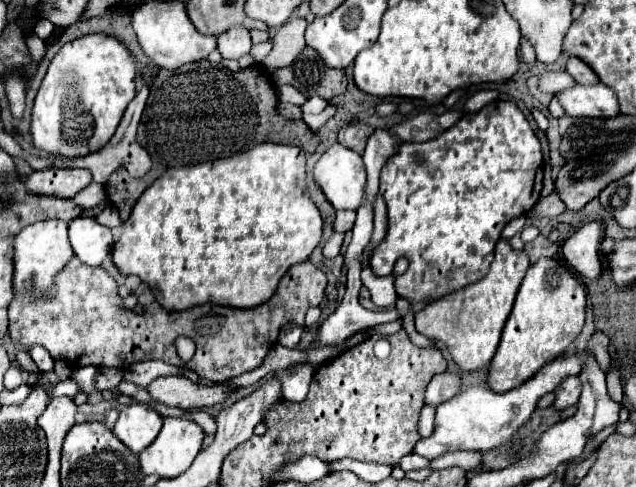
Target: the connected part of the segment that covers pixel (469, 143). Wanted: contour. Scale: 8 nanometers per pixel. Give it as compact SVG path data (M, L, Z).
M497 100L483 106L479 112L465 114L455 126L429 142L401 142L399 150L381 170L379 194L387 204L389 228L385 240L373 250L371 270L377 276L387 276L393 274L393 266L399 258L407 258L409 268L403 276L395 276L395 290L409 302L441 298L481 280L493 262L493 248L501 230L513 218L527 214L535 206L541 196L541 182L541 144L525 114L509 100Z

